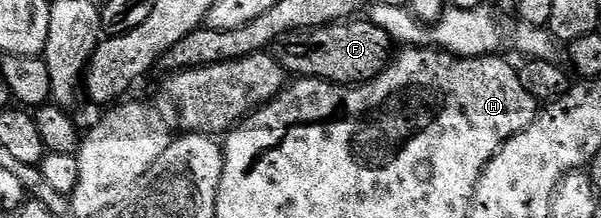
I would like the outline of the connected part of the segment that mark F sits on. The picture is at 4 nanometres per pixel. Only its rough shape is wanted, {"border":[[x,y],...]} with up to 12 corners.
{"border":[[366,17],[289,31],[272,54],[291,76],[357,85],[392,58]]}

